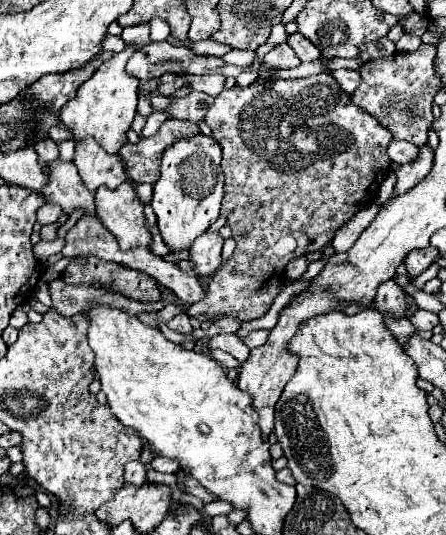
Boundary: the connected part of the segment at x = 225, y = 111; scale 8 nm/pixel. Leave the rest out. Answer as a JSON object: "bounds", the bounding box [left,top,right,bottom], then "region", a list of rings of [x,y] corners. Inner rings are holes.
{"bounds":[188,72,392,322],"region":[[[320,72],[320,74],[314,74],[314,76],[302,78],[302,80],[276,78],[272,82],[250,84],[248,88],[234,86],[230,90],[224,90],[224,92],[220,92],[214,98],[214,102],[212,102],[208,114],[206,114],[206,124],[212,128],[214,138],[222,146],[222,170],[224,170],[224,176],[226,176],[222,214],[226,214],[228,224],[232,228],[232,238],[236,240],[236,250],[230,256],[230,260],[226,260],[224,266],[220,266],[216,270],[216,274],[212,276],[212,280],[208,284],[208,290],[206,290],[206,298],[202,302],[190,306],[188,310],[194,316],[198,316],[198,314],[206,314],[206,316],[230,314],[230,316],[238,318],[240,322],[250,322],[250,320],[262,318],[270,310],[274,298],[280,294],[280,290],[284,286],[284,270],[286,270],[286,264],[290,260],[294,260],[298,256],[304,256],[308,252],[322,250],[324,246],[328,246],[332,242],[332,238],[334,238],[334,234],[336,234],[338,228],[342,228],[344,224],[348,224],[362,208],[366,208],[366,206],[370,206],[370,204],[376,202],[378,186],[388,176],[390,164],[392,164],[390,158],[388,158],[388,154],[386,154],[386,148],[388,148],[388,144],[392,140],[392,134],[386,128],[382,128],[378,124],[378,120],[374,120],[366,110],[360,110],[358,106],[354,106],[350,102],[350,96],[340,90],[340,86],[336,84],[336,80],[328,72]]]}

